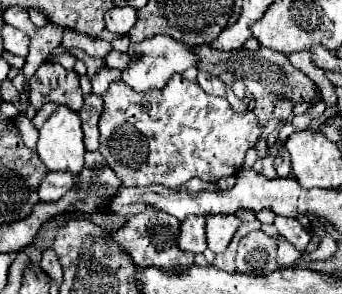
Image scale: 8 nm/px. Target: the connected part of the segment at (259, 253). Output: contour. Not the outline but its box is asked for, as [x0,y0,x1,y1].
[237,231,279,275]

